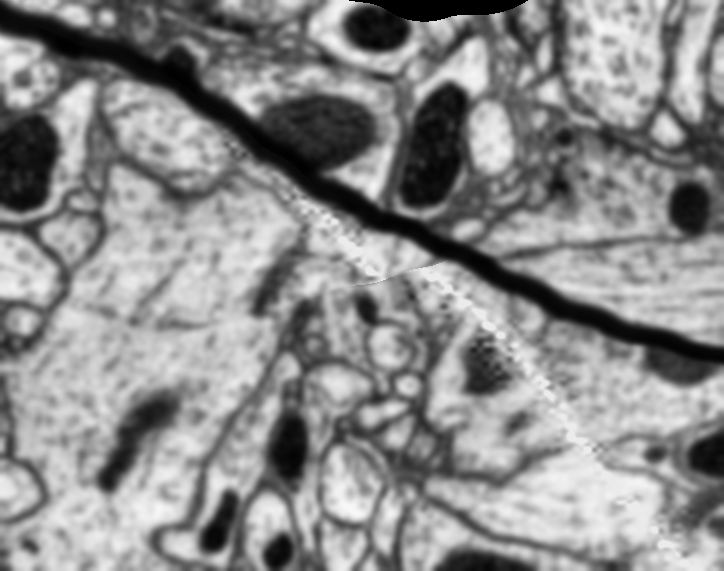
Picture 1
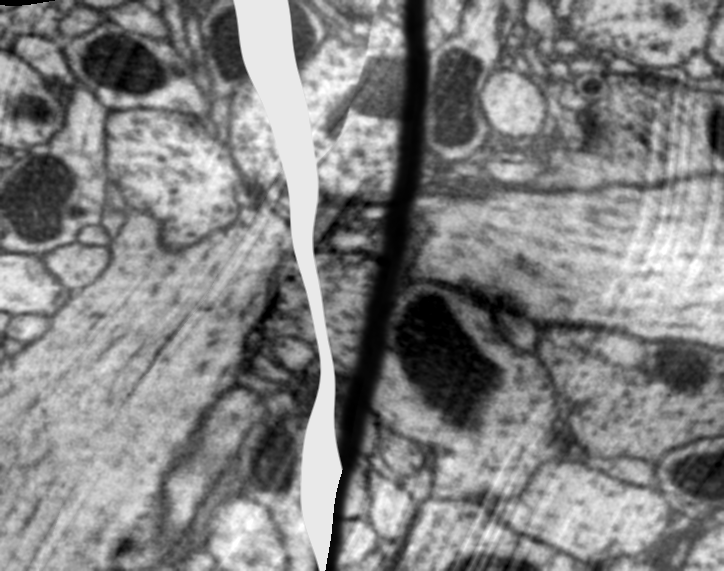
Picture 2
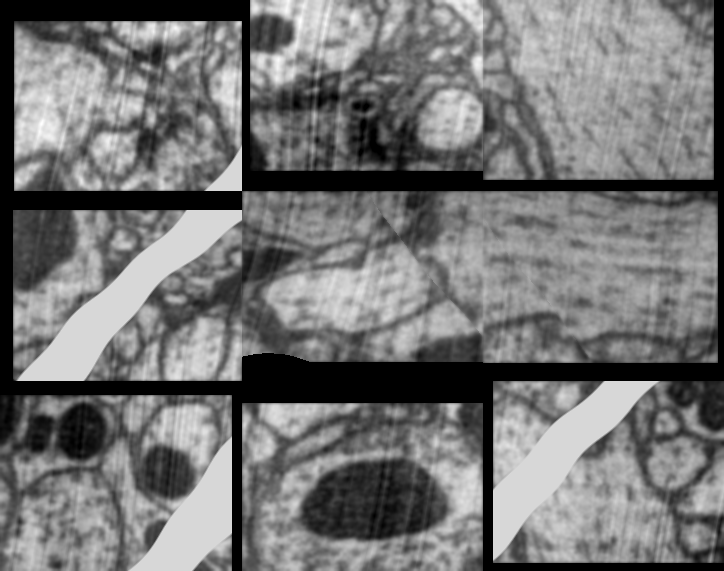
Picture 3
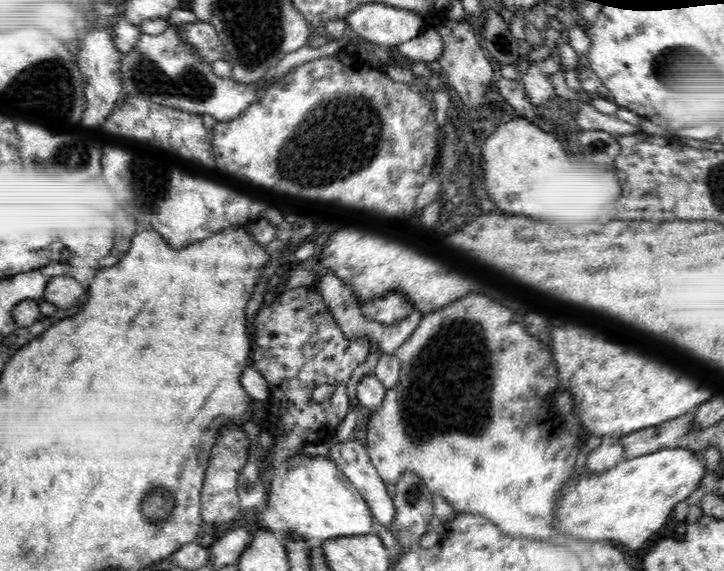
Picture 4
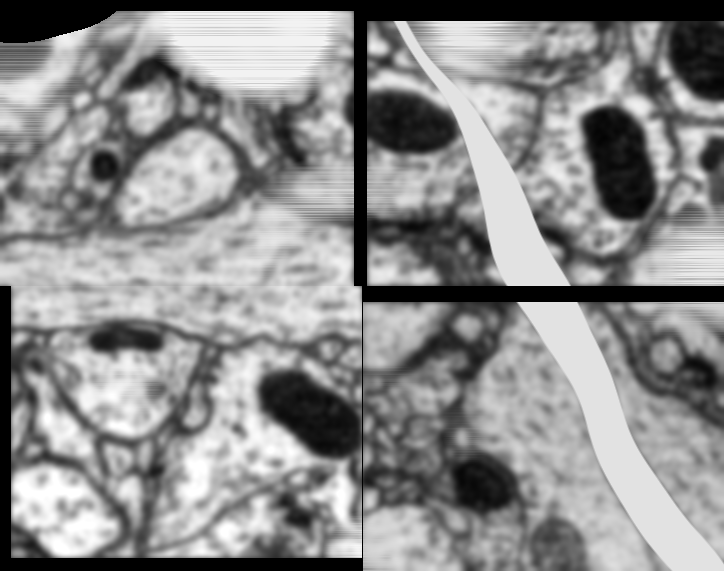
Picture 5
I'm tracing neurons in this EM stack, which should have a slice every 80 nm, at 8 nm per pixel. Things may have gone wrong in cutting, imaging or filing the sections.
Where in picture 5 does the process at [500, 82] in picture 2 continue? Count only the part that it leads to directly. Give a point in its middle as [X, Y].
[182, 179]

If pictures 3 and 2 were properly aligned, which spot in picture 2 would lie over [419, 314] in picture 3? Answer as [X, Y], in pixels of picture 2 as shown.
[546, 541]

